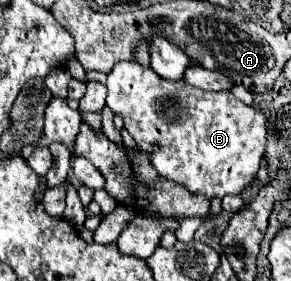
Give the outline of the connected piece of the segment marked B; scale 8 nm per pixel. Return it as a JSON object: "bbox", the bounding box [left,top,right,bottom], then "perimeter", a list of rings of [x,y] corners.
{"bbox":[106,61,266,199],"perimeter":[[[136,61],[116,63],[108,73],[106,87],[106,105],[124,117],[124,127],[134,137],[138,149],[152,151],[152,145],[160,147],[160,151],[152,151],[152,165],[162,177],[176,181],[206,199],[240,195],[254,181],[266,143],[266,117],[262,111],[238,101],[228,91],[202,91],[182,79],[174,83],[164,81],[152,69],[146,69]]]}

